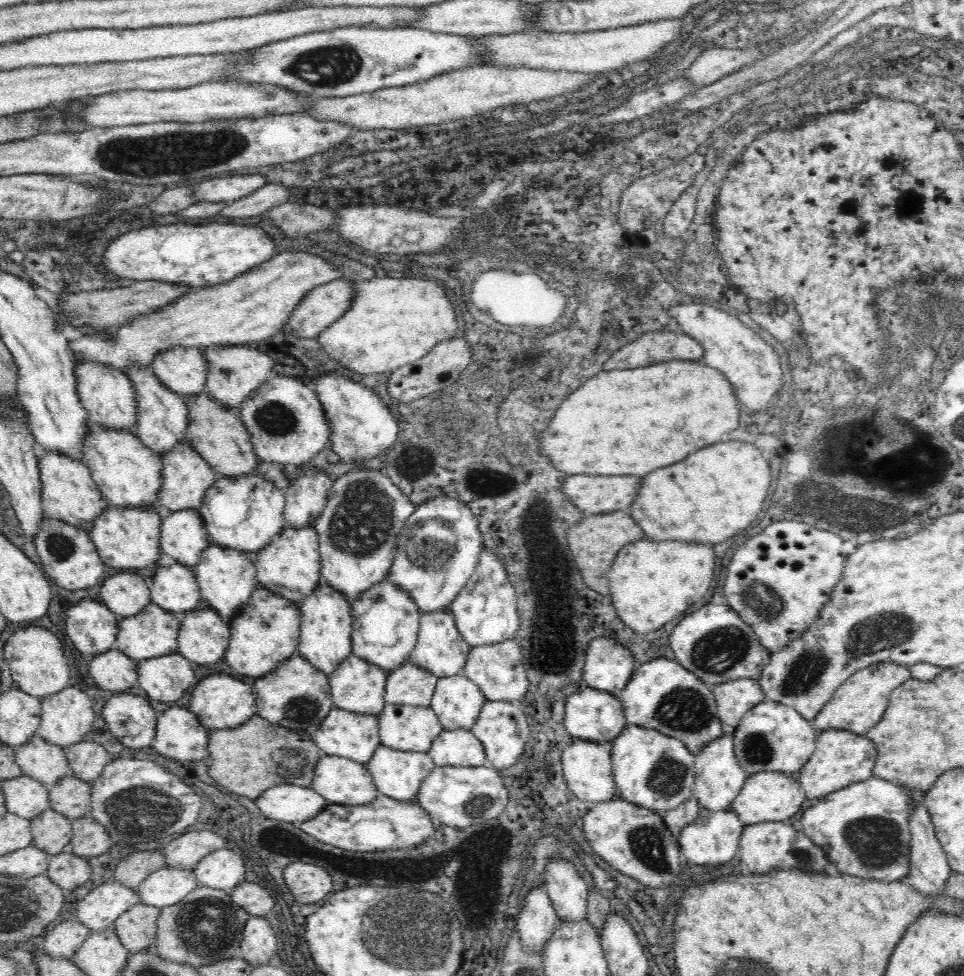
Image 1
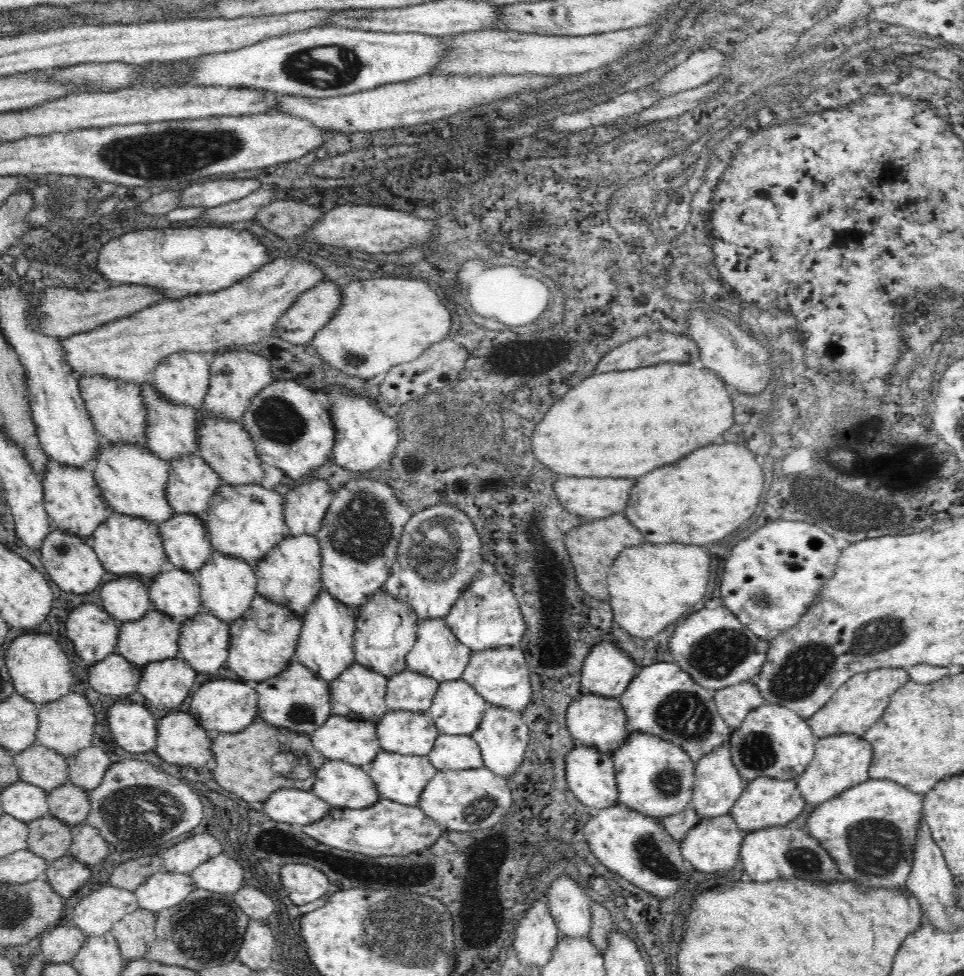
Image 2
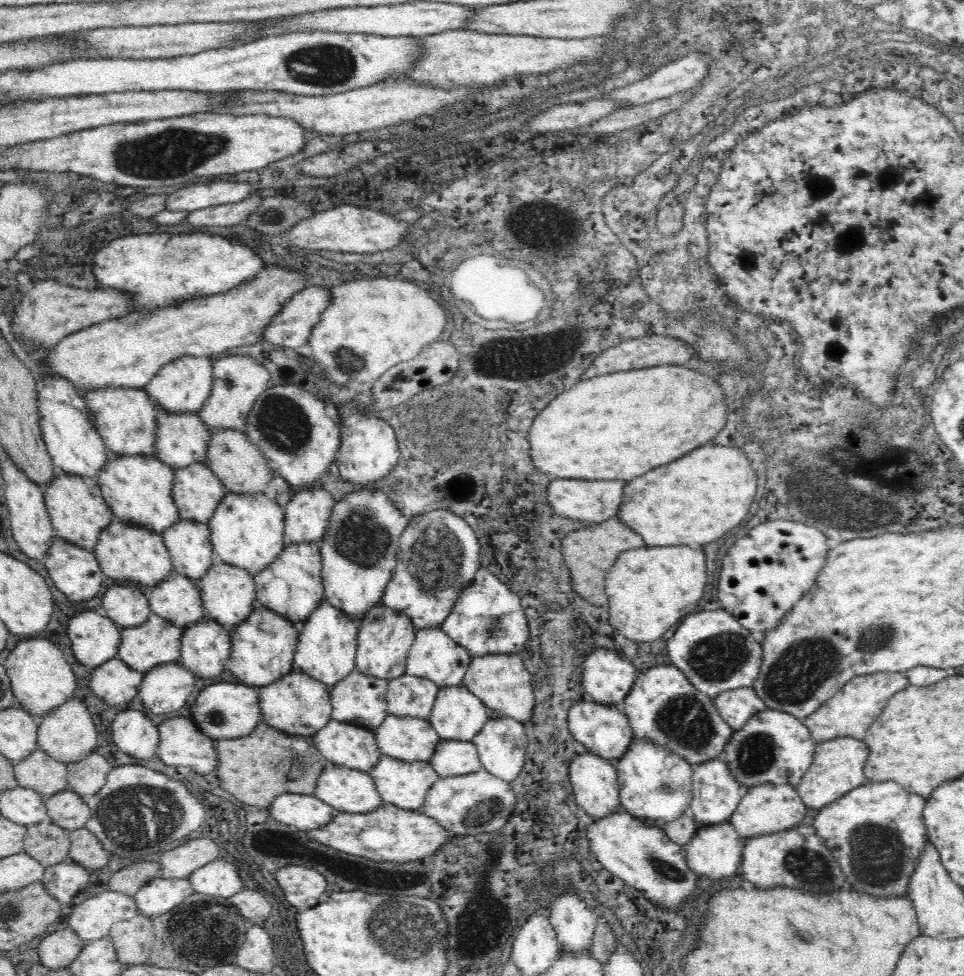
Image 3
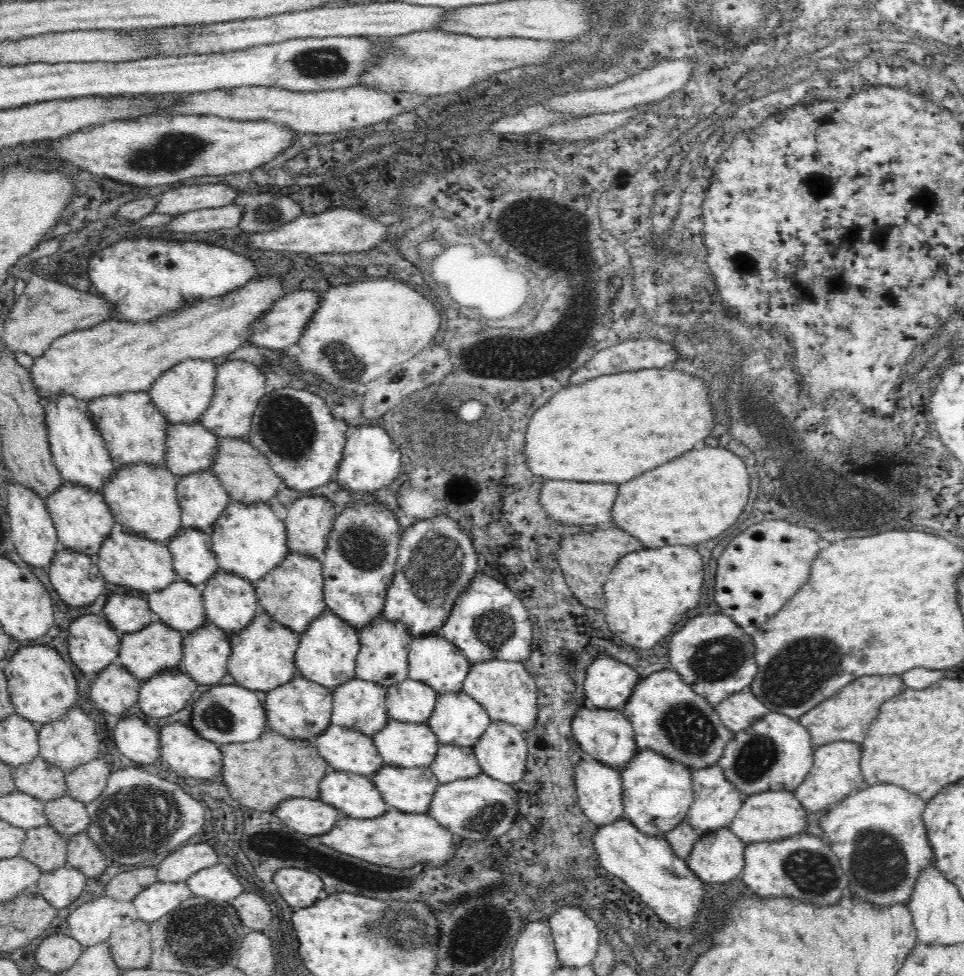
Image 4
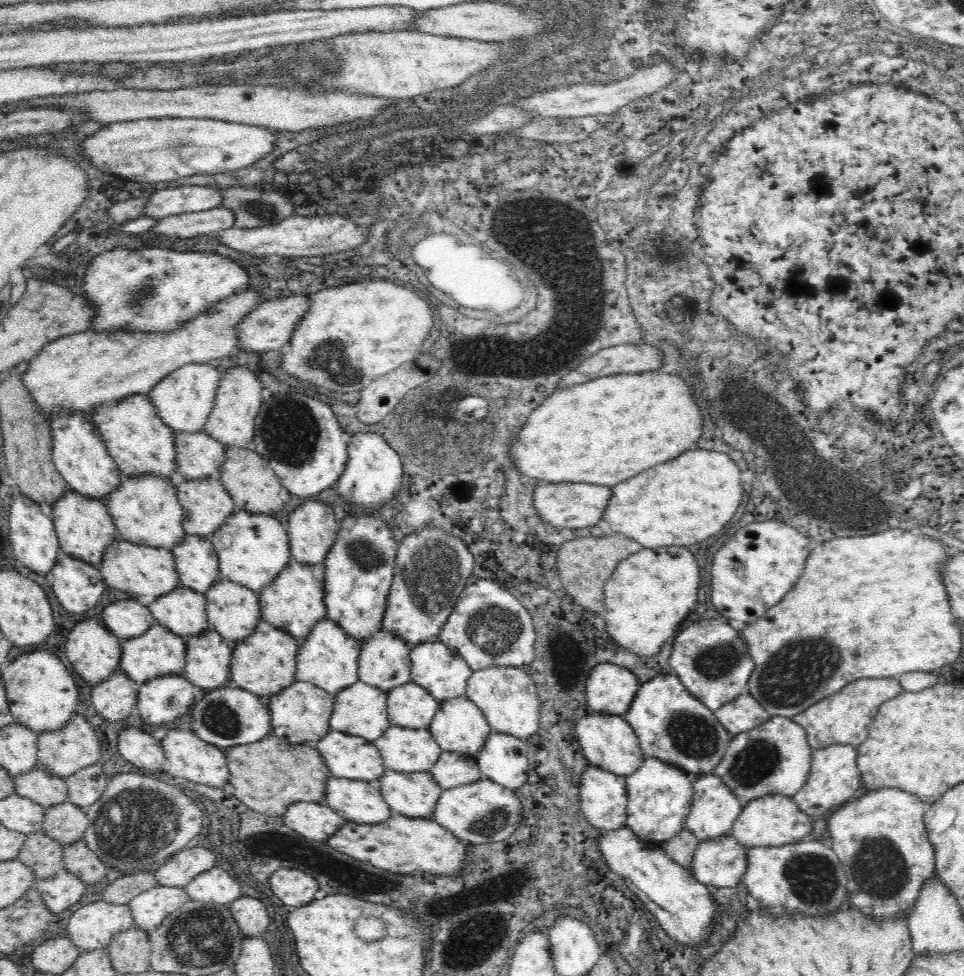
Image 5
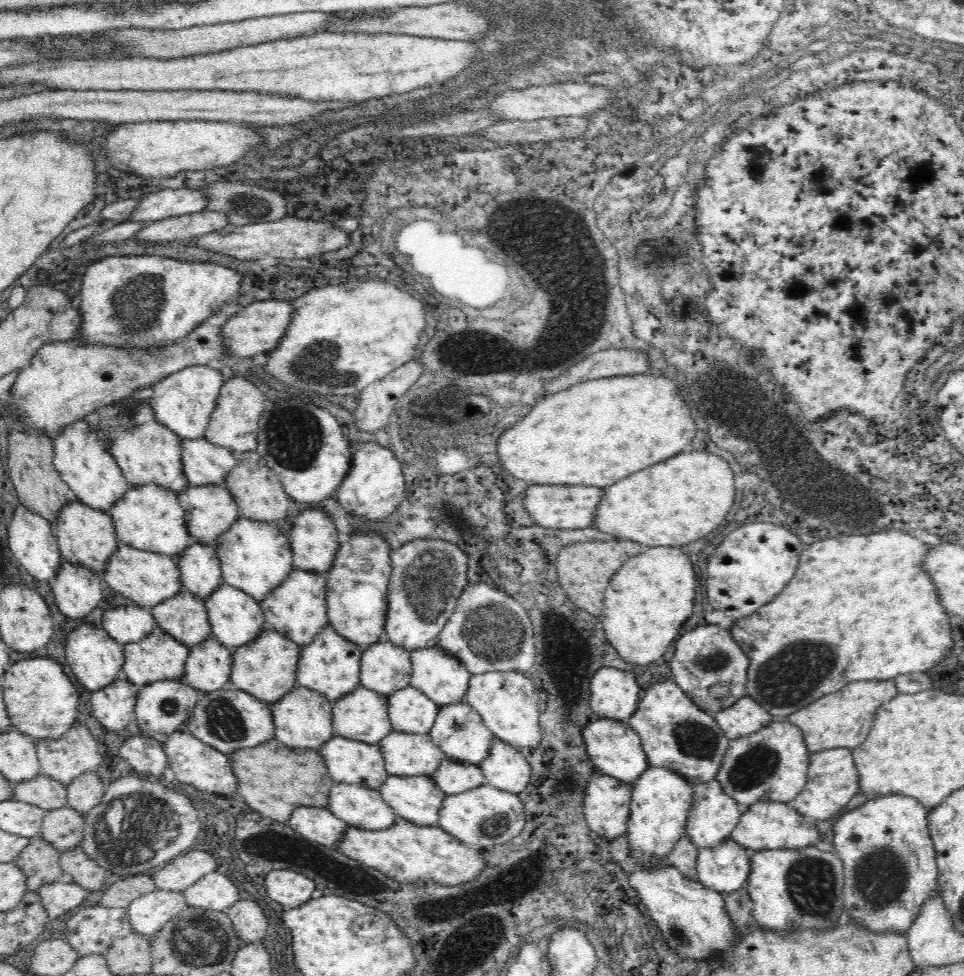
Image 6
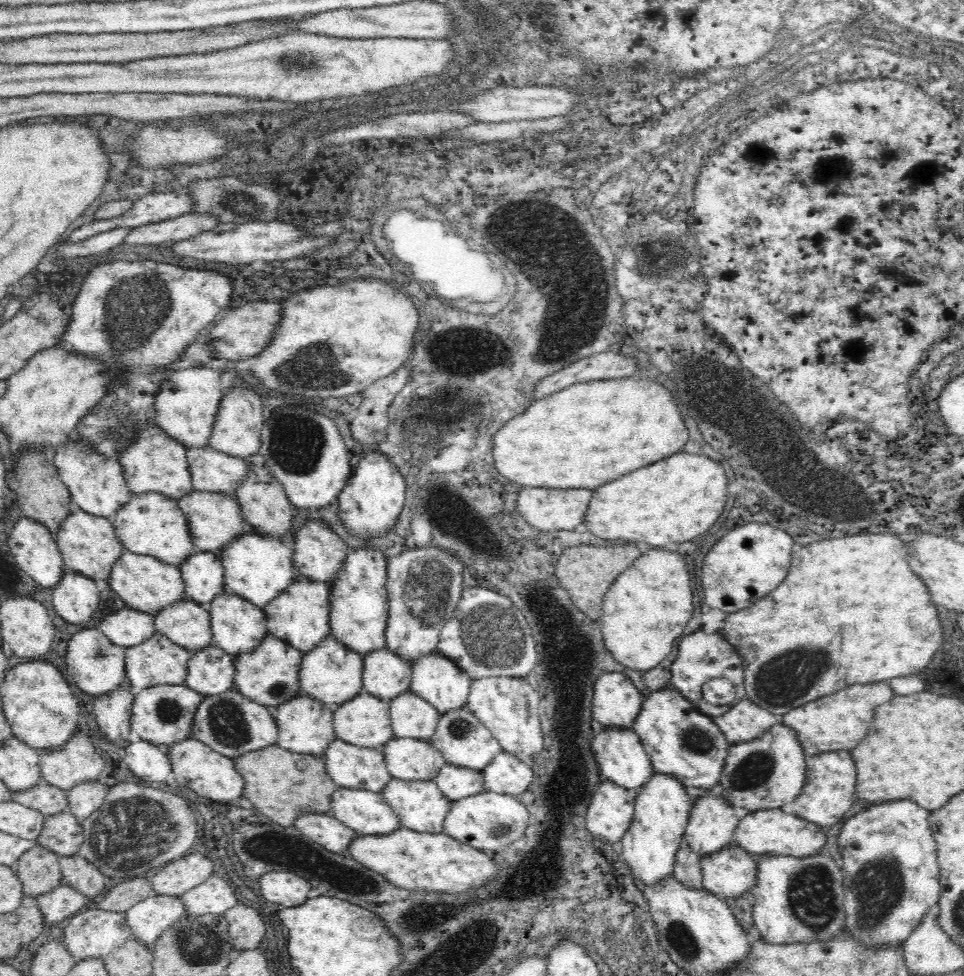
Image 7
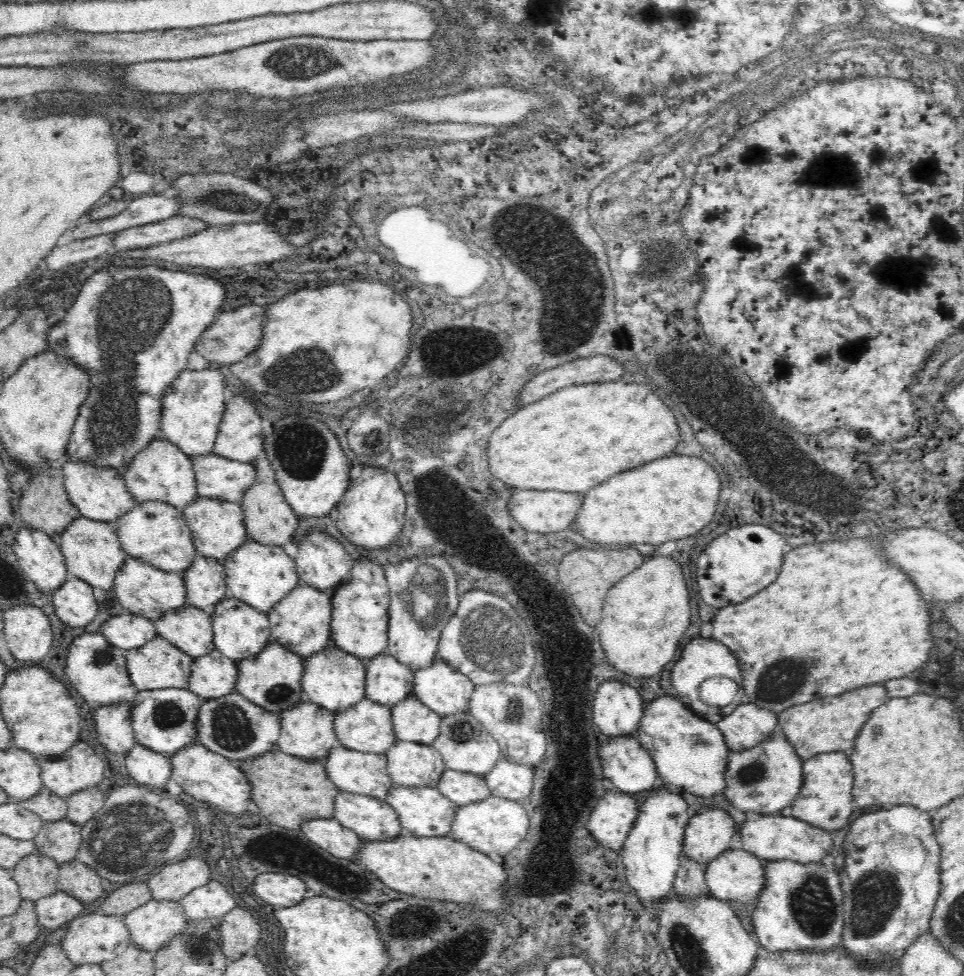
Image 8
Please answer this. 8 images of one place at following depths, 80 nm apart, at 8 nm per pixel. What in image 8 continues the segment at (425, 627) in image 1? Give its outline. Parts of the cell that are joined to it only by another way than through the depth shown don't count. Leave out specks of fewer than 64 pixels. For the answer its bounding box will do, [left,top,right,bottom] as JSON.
[411,658,475,718]

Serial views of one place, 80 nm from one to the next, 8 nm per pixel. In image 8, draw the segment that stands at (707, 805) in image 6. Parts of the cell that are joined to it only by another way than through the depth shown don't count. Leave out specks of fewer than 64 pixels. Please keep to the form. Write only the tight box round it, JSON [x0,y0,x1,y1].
[683,808,735,869]

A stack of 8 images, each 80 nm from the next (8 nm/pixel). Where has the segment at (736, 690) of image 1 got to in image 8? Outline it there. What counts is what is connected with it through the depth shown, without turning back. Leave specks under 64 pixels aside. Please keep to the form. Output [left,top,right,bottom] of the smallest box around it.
[717,702,778,752]

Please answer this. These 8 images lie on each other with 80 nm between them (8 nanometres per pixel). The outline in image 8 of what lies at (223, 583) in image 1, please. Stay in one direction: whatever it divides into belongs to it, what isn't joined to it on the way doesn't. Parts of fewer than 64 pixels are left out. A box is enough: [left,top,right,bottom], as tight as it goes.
[212,598,271,663]

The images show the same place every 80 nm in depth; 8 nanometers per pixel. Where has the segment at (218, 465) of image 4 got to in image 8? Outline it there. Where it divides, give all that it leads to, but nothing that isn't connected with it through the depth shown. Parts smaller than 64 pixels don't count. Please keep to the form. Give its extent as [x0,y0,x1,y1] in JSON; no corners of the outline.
[241,451,299,547]

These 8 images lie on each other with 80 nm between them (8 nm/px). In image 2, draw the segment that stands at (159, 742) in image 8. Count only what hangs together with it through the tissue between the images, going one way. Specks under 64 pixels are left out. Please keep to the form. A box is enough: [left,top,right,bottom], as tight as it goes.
[138,660,196,710]

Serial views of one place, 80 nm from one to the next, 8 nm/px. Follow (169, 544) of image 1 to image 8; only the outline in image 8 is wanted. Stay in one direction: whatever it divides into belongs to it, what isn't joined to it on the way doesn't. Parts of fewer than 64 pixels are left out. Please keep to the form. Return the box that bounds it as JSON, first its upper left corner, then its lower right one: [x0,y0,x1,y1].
[184,556,226,613]

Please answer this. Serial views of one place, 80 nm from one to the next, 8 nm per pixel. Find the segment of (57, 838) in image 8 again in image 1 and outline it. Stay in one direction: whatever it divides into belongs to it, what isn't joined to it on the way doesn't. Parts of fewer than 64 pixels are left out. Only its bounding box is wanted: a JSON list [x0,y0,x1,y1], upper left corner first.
[49,774,91,821]

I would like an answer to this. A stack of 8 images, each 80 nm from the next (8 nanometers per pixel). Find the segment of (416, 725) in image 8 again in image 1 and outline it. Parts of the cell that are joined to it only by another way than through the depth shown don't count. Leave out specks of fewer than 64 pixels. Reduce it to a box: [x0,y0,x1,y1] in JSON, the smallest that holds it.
[385,659,438,707]

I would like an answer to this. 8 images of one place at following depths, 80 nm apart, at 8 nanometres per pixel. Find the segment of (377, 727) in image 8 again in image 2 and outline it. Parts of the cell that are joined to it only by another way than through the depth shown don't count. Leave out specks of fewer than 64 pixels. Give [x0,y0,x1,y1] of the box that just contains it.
[329,661,389,724]

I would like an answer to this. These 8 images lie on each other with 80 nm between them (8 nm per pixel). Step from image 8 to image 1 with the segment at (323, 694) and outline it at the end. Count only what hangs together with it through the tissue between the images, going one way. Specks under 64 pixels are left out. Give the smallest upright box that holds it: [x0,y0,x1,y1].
[298,576,352,674]

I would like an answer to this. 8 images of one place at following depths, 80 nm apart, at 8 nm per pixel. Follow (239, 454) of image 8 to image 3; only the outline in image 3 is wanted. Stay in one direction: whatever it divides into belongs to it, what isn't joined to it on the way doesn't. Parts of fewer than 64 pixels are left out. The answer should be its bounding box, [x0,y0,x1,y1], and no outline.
[198,351,270,431]

